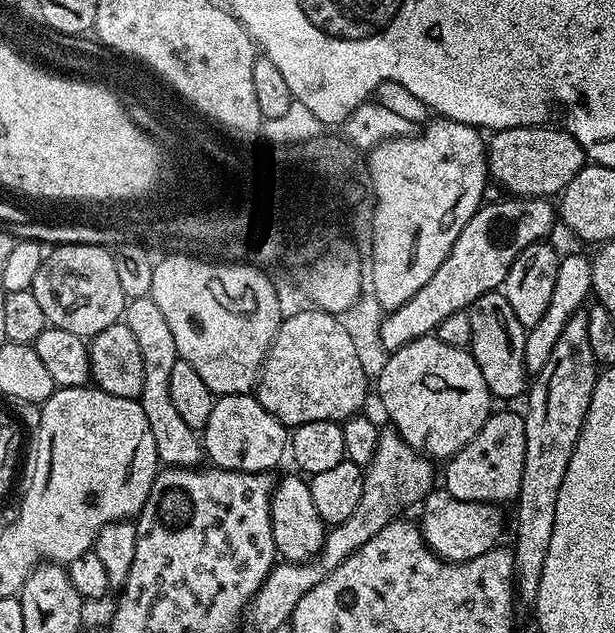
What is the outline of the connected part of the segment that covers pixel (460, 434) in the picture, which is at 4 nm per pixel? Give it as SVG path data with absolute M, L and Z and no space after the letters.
M434 334L420 336L395 349L389 355L381 376L374 380L374 392L375 395L376 392L380 395L381 406L392 419L391 427L399 432L401 438L410 447L423 450L429 457L437 456L441 462L455 456L462 450L462 446L466 446L466 442L470 442L470 438L474 438L474 434L478 434L478 430L482 430L486 418L494 408L494 397L488 391L482 370L476 365L471 351L446 346L446 342Z

